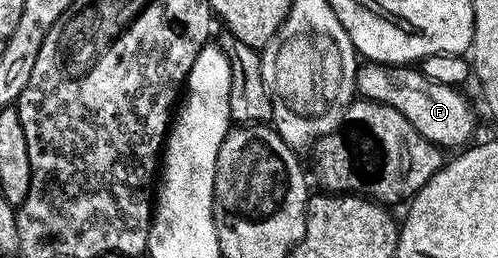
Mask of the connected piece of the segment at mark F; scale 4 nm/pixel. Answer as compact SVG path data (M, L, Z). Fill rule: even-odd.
M364 64L358 68L357 91L366 101L395 109L395 113L403 113L403 117L407 117L407 121L415 125L415 130L426 141L446 152L460 152L474 142L477 117L472 105L461 96L462 92L458 88L439 85L428 79L420 69L412 66L384 67L381 64Z

